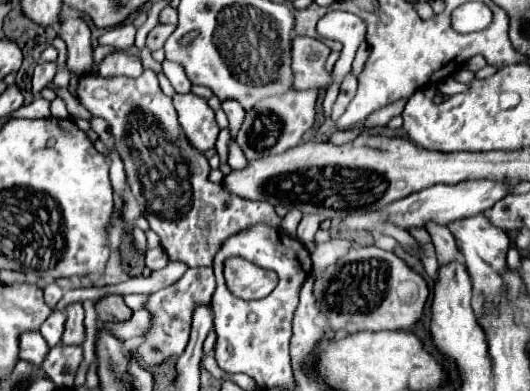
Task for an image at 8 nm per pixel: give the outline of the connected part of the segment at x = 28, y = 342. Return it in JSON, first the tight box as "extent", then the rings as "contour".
{"extent":[19,331,49,365],"contour":[[[27,331],[19,337],[19,357],[33,365],[41,365],[49,347],[39,331]]]}

